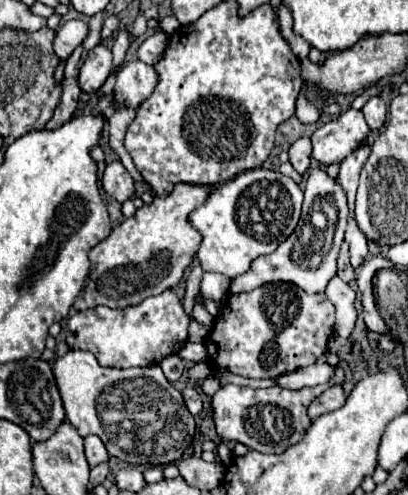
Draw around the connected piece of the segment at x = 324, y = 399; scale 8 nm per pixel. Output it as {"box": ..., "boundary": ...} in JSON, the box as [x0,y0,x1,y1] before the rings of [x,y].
{"box":[309,385,345,419],"boundary":[[[335,385],[335,387],[329,387],[323,395],[319,395],[311,405],[309,405],[309,417],[311,419],[317,419],[319,415],[323,413],[331,413],[339,407],[345,405],[345,393],[343,393],[343,387],[341,385]]]}

